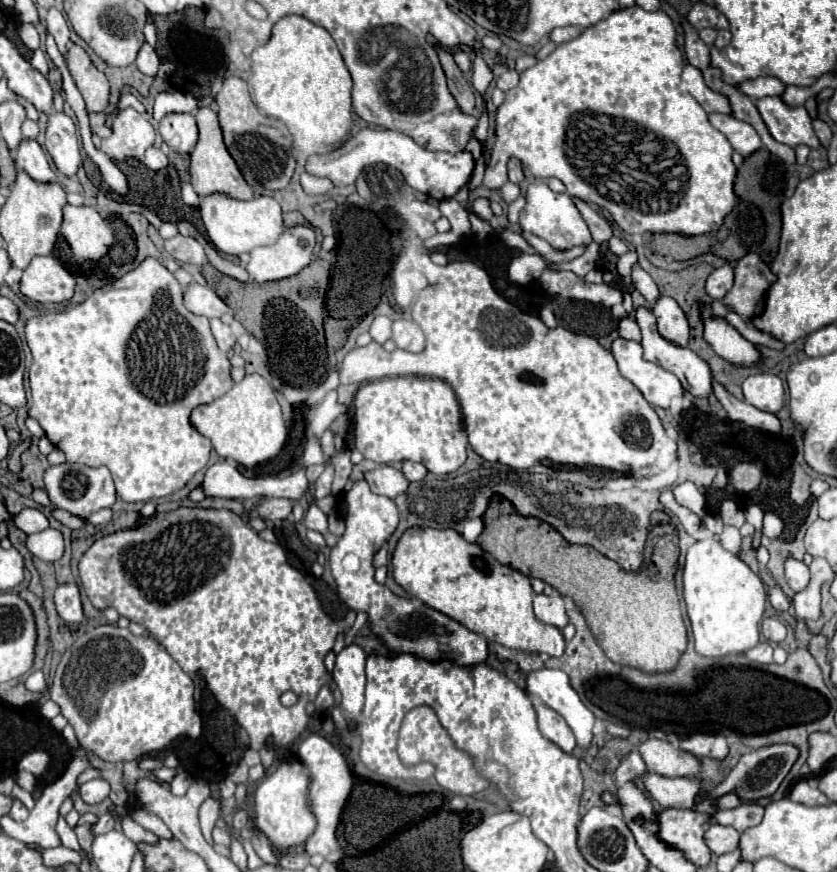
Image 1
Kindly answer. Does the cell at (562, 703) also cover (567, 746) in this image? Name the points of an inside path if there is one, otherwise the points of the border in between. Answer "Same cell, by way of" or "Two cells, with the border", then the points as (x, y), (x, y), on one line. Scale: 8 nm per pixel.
Two cells, with the border (545, 705), (557, 711), (567, 721), (568, 726), (571, 727), (575, 734), (578, 746)

